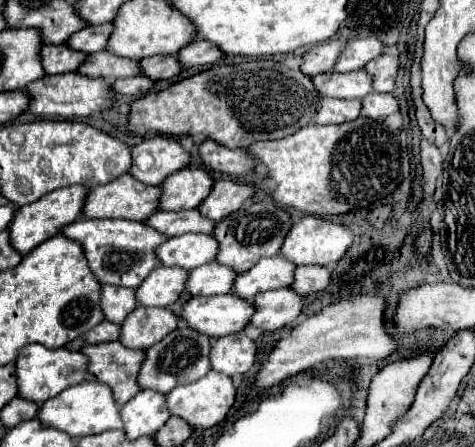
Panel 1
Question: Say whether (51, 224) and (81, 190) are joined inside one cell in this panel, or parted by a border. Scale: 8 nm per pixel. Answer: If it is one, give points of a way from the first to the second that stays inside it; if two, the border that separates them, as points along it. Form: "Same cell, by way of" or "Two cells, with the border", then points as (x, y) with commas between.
Same cell, by way of (65, 215)

